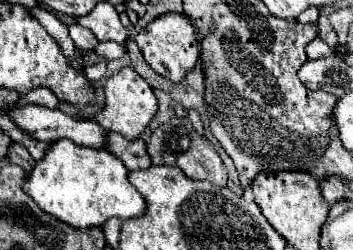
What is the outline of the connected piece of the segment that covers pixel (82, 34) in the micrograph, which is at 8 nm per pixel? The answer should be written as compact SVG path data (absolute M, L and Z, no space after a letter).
M73 24L73 26L69 26L69 34L71 34L77 50L93 50L99 44L99 40L93 36L93 32L85 26Z

